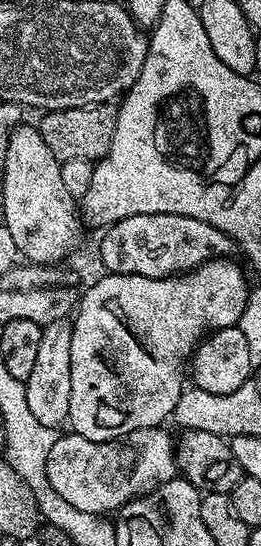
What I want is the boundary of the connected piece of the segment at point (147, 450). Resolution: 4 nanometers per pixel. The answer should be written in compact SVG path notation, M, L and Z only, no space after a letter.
M164 427L135 429L113 441L95 441L71 431L65 432L65 437L64 434L57 436L54 447L50 447L48 452L48 485L54 487L54 491L58 491L58 495L62 495L66 503L70 503L70 507L78 507L78 511L101 515L119 511L126 503L153 493L158 486L165 485L167 481L173 481L177 477L178 445L166 430Z

